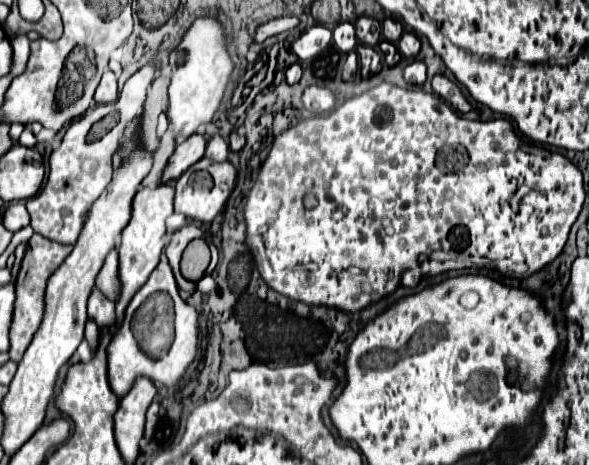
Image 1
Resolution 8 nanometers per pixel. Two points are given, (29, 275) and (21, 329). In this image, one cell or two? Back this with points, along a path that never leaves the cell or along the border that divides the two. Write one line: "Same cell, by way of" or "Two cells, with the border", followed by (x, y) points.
Same cell, by way of (26, 302)

